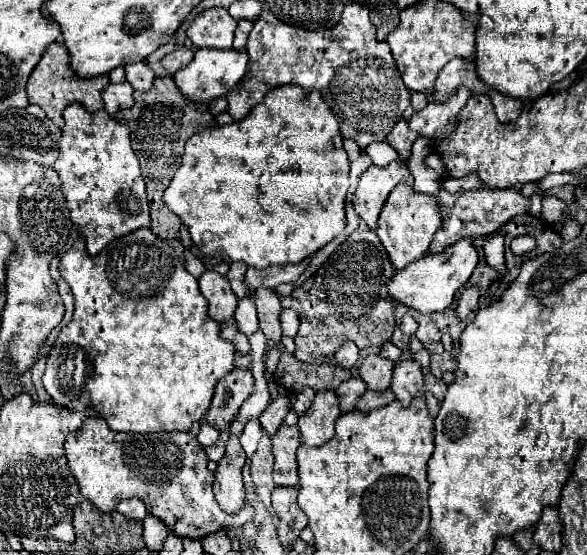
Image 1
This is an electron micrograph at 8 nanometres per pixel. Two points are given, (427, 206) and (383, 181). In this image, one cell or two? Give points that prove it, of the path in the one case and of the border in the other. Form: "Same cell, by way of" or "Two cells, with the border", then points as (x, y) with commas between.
Two cells, with the border (375, 229), (377, 228), (378, 218), (380, 212), (382, 211), (384, 202), (386, 202), (386, 200), (388, 199), (390, 192), (399, 183), (413, 185)

